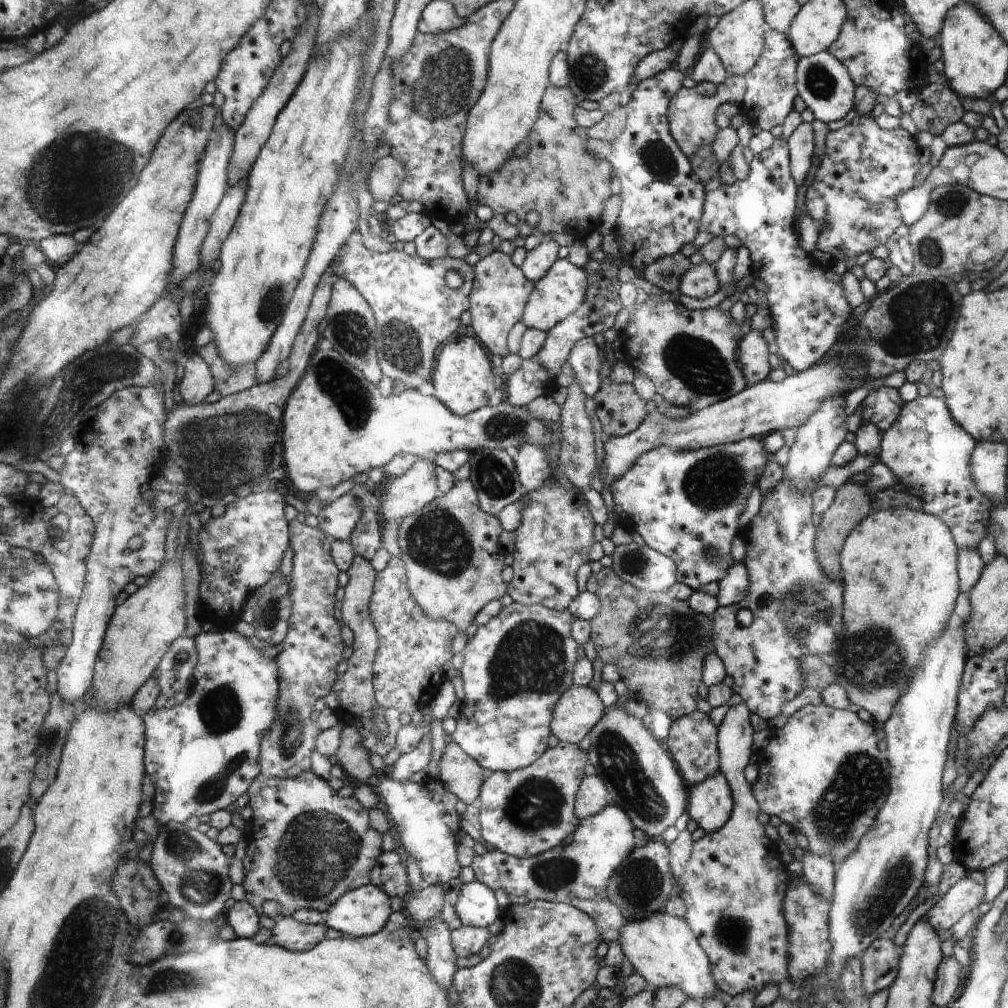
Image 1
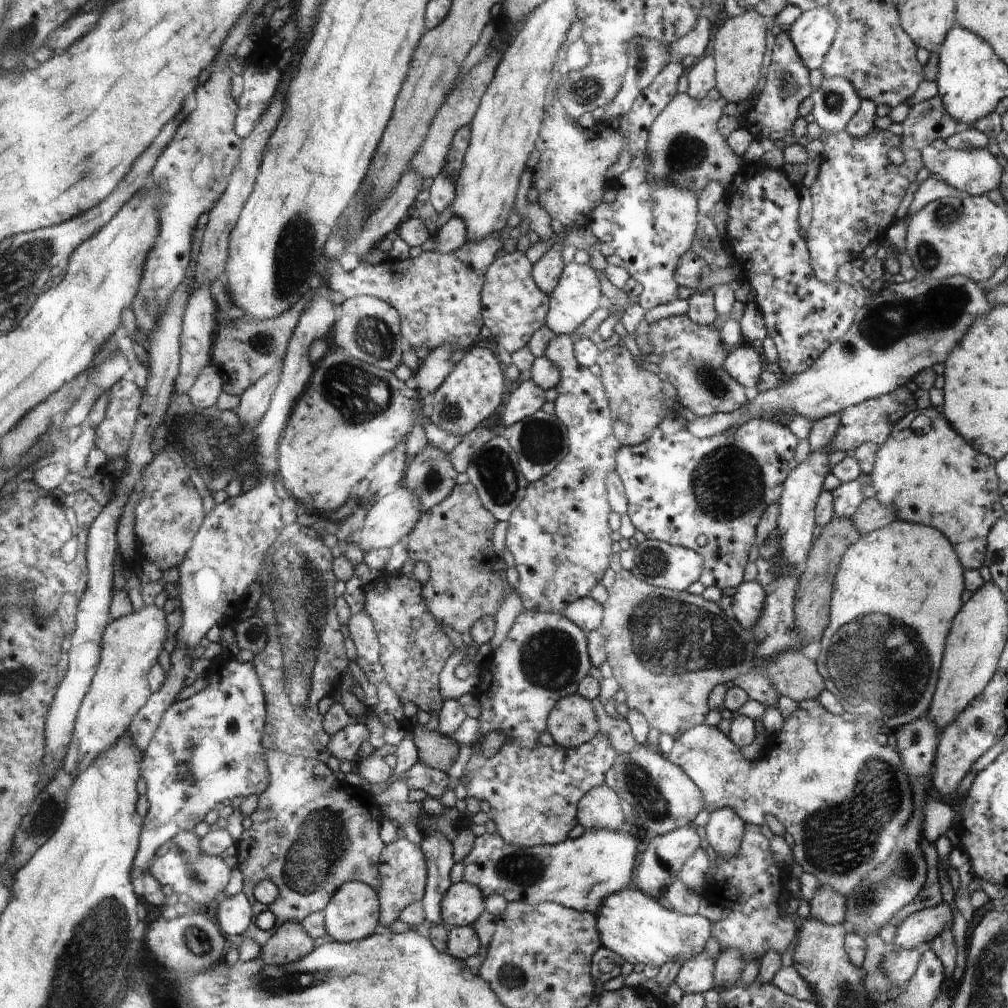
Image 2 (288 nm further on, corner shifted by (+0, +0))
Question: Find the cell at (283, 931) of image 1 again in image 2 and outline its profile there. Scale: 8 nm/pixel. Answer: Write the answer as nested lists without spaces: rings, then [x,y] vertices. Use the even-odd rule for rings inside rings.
[[[285,922],[277,928],[277,934],[263,946],[261,958],[271,966],[287,966],[299,962],[315,950],[315,938],[301,922]]]

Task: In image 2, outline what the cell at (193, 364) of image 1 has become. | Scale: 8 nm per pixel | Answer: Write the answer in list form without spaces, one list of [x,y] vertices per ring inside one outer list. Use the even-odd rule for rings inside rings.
[[[209,364],[209,368],[205,368],[205,372],[197,378],[197,382],[193,384],[193,388],[187,394],[189,394],[191,402],[195,404],[195,410],[203,412],[203,410],[215,408],[221,392],[225,392],[221,374],[215,366]]]

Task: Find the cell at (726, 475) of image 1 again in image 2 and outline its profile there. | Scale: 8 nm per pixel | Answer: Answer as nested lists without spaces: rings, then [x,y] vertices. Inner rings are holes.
[[[673,412],[661,420],[661,428],[657,428],[645,444],[637,444],[633,448],[623,446],[617,450],[615,472],[623,484],[629,504],[627,516],[635,530],[643,532],[645,538],[697,552],[703,558],[703,572],[697,580],[703,588],[737,588],[743,580],[743,566],[747,562],[753,532],[757,532],[755,524],[759,524],[765,508],[781,498],[781,482],[785,482],[783,478],[789,474],[787,460],[793,456],[793,446],[797,444],[795,438],[797,436],[789,432],[787,424],[749,418],[741,426],[737,424],[719,436],[701,440],[693,436],[683,426],[683,418]]]

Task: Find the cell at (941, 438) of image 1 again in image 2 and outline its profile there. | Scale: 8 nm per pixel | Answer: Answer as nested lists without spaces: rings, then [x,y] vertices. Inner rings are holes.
[[[929,406],[913,414],[905,414],[893,426],[891,436],[879,446],[875,464],[873,464],[873,490],[879,502],[885,502],[893,508],[895,520],[909,524],[923,524],[943,532],[949,542],[957,548],[961,556],[961,566],[967,570],[979,570],[987,552],[987,534],[997,518],[1005,514],[999,504],[999,478],[997,478],[997,460],[977,452],[955,428],[949,424],[943,406]]]

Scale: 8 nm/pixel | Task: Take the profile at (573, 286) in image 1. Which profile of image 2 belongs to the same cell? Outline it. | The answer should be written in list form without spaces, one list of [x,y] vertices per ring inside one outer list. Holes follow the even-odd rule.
[[[575,260],[571,264],[565,264],[565,272],[561,274],[559,286],[551,294],[547,328],[555,336],[569,336],[587,320],[587,316],[591,316],[591,312],[597,308],[597,300],[599,300],[599,282],[589,264],[577,264]]]

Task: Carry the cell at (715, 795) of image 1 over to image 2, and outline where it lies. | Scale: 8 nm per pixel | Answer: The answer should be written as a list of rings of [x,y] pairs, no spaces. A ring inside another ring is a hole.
[[[721,808],[721,810],[709,812],[709,820],[703,826],[705,840],[717,852],[719,858],[729,860],[741,848],[741,834],[745,834],[743,826],[745,824],[735,816],[735,812],[731,808]]]

